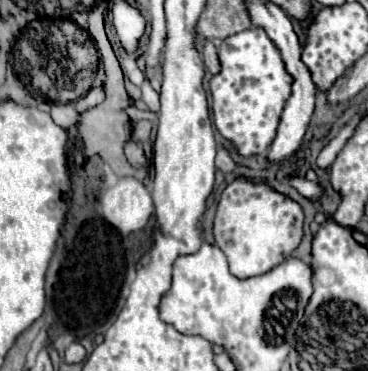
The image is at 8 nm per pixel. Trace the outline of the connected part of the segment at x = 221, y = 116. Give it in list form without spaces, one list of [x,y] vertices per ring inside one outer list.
[[[257,26],[225,38],[219,46],[219,62],[219,74],[213,74],[209,80],[215,128],[241,156],[265,154],[275,138],[285,102],[291,96],[291,76],[283,66],[281,54],[265,30]]]

